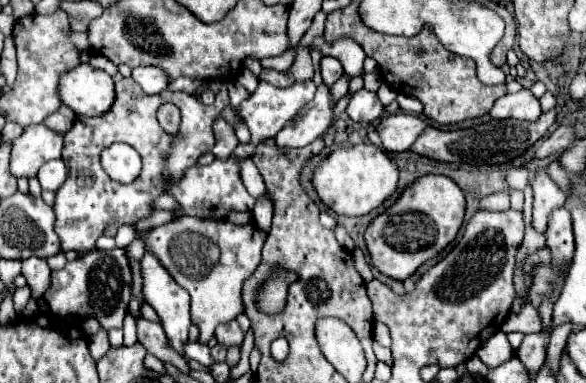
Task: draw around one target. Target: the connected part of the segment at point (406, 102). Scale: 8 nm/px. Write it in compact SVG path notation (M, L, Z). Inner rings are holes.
M398 94L396 101L398 102L399 107L403 112L408 112L410 114L422 113L422 103L412 96Z

